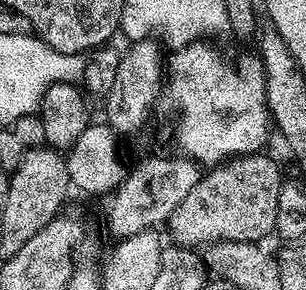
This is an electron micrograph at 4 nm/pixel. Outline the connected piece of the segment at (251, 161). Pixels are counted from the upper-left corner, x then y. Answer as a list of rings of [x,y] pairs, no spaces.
[[[254,154],[251,156],[241,156],[234,158],[224,164],[212,167],[209,172],[198,179],[196,186],[192,188],[187,194],[187,198],[183,198],[183,202],[179,202],[177,209],[171,214],[171,218],[167,222],[167,229],[174,236],[176,243],[181,246],[204,246],[207,244],[213,244],[217,240],[234,240],[235,242],[247,242],[252,240],[254,242],[264,241],[265,235],[270,235],[273,232],[275,226],[275,210],[279,210],[279,190],[283,183],[283,177],[281,177],[281,168],[272,160],[271,157],[265,156],[266,154]]]

